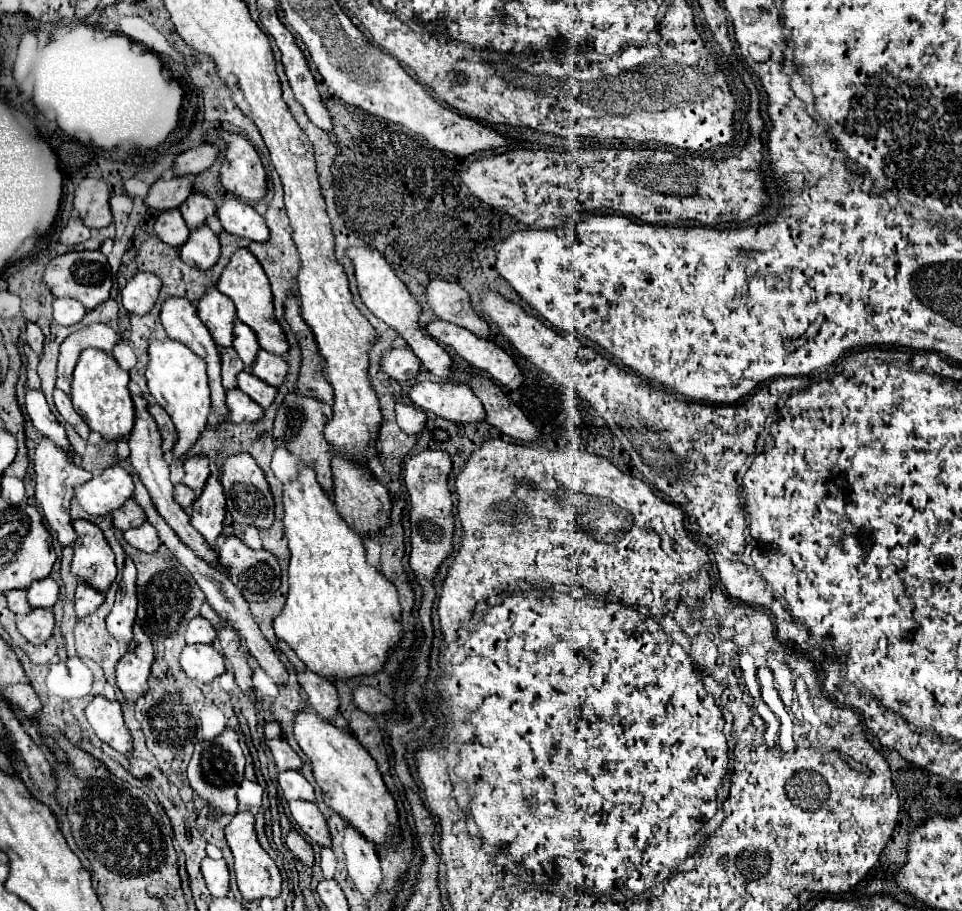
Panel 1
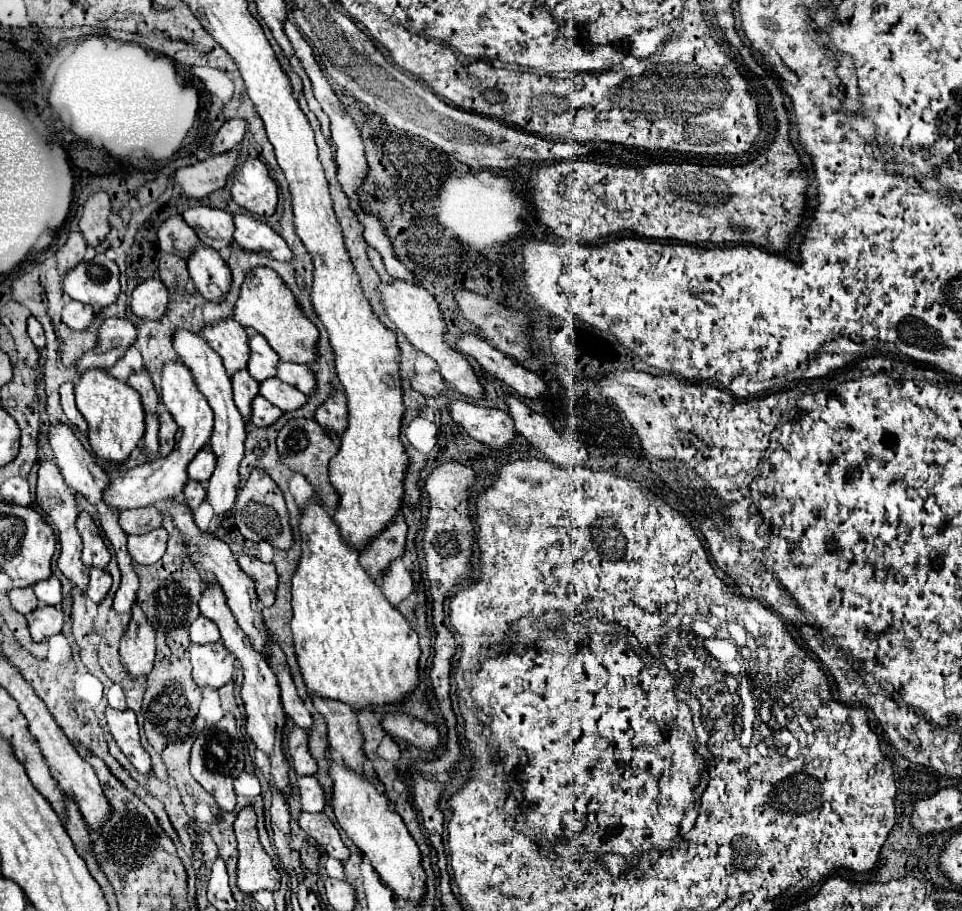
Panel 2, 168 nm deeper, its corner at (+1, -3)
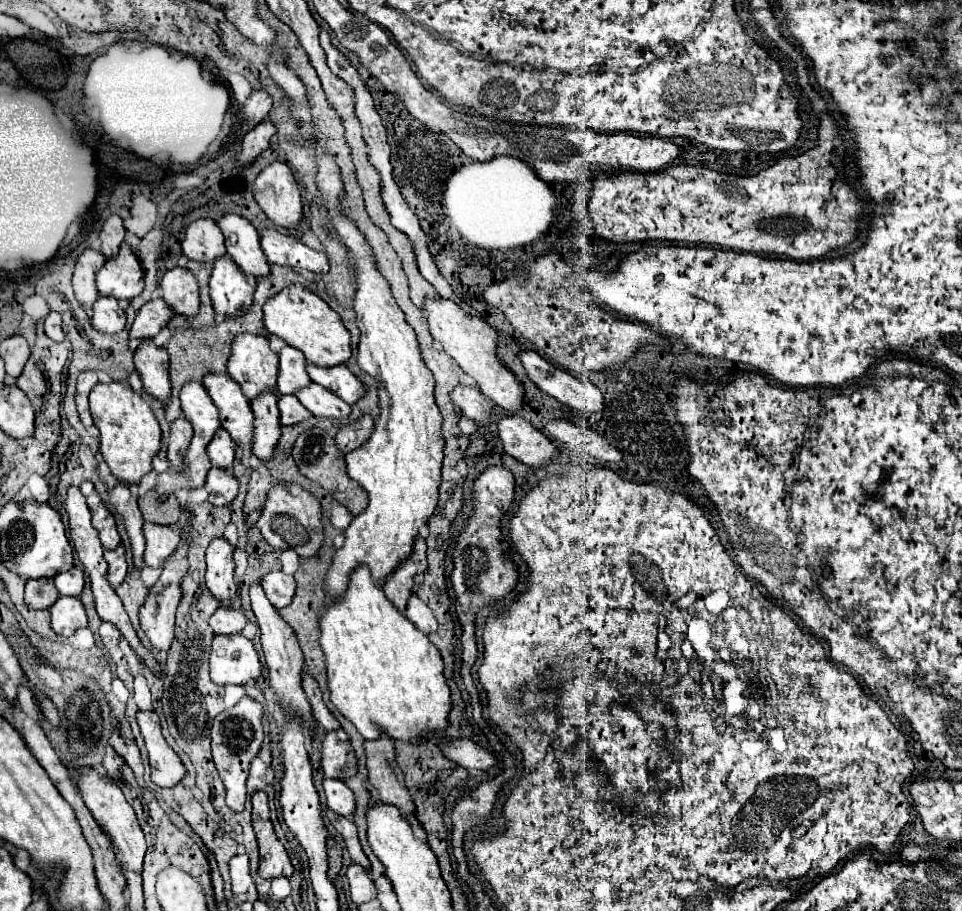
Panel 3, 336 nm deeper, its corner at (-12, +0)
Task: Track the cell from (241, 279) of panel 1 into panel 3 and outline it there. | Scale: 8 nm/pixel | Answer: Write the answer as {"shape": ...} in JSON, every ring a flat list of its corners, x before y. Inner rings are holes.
{"shape":[[290,284,276,296,268,298,262,306,262,312,264,312,264,328,270,334,280,336,286,344,298,348,306,356,306,362,330,368,344,364,350,358,348,330,342,326,340,316,312,290]]}

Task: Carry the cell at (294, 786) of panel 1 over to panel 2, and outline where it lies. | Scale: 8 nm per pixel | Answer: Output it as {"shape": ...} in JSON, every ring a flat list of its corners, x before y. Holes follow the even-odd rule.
{"shape":[[299,777,299,789,301,789,303,811,321,813,325,807,325,793,319,781,315,777]]}

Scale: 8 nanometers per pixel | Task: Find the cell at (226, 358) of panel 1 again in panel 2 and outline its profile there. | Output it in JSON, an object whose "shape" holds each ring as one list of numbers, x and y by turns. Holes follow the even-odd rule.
{"shape":[[243,369,239,373,235,373,233,381,233,395,235,395,235,405,239,409,239,413,243,415,245,423,249,425,249,413,251,413,251,401,253,397,259,395,259,381,253,381,253,377,249,377,249,373]]}

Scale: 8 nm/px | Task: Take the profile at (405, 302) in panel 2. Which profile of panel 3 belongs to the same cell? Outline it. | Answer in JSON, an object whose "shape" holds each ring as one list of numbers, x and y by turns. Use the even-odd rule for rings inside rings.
{"shape":[[426,298,424,314,430,326,430,334,436,342,442,344,444,352,468,374,476,380,480,392,490,398,494,404,508,412,518,412,522,406,522,384,514,378,510,370,506,370,496,358,496,332,482,320,466,314,458,304,444,298]]}

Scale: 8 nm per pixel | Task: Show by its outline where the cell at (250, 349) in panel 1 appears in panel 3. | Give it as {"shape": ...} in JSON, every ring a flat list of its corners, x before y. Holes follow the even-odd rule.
{"shape":[[288,344,280,350,280,368,278,368,278,382,276,382,280,394,294,394,294,390,310,384,304,366,306,360,300,350]]}

